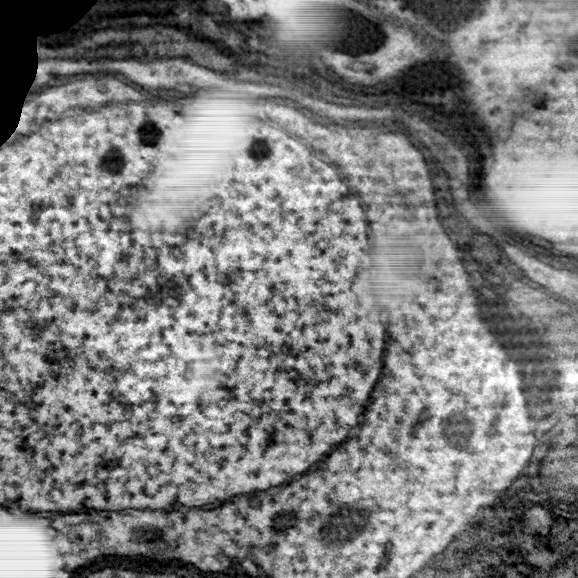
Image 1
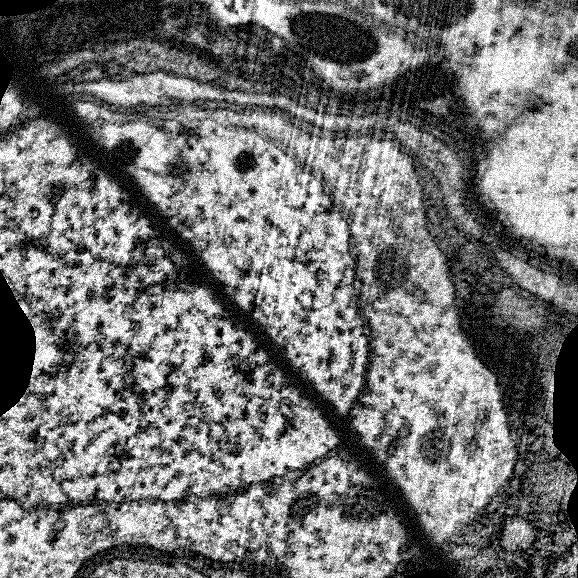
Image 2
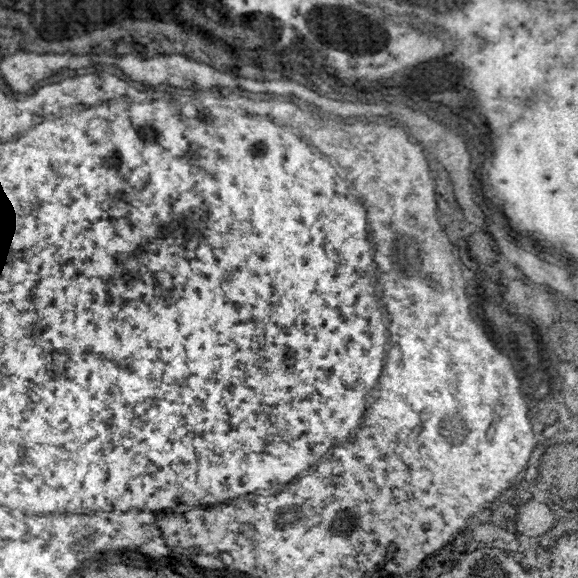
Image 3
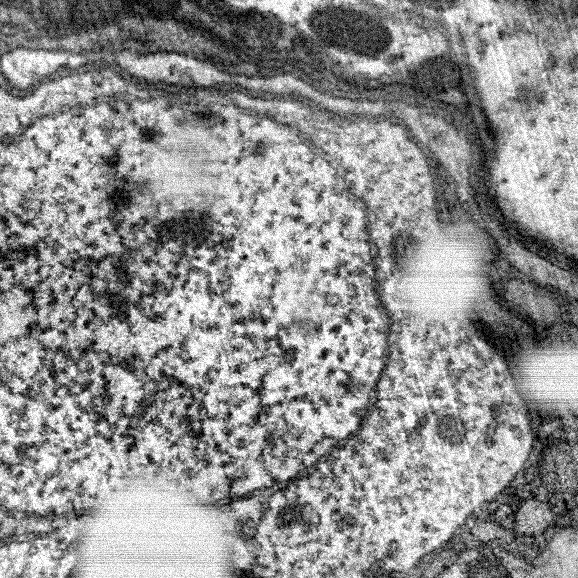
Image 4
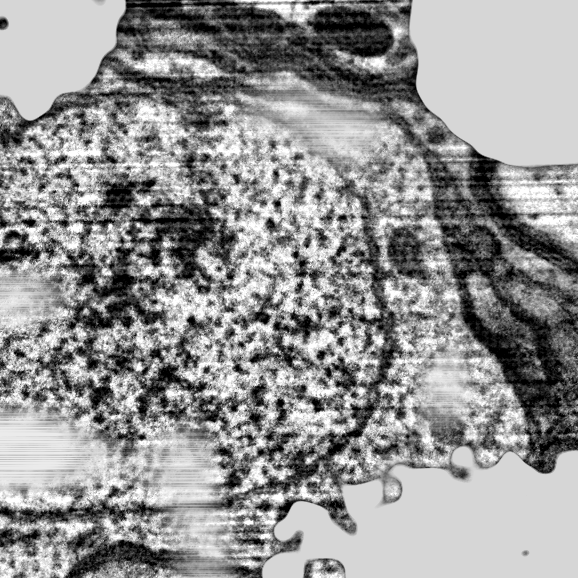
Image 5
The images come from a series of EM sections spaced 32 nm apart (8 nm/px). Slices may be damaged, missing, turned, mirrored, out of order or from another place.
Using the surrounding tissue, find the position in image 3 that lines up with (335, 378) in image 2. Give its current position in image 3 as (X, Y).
(354, 363)

